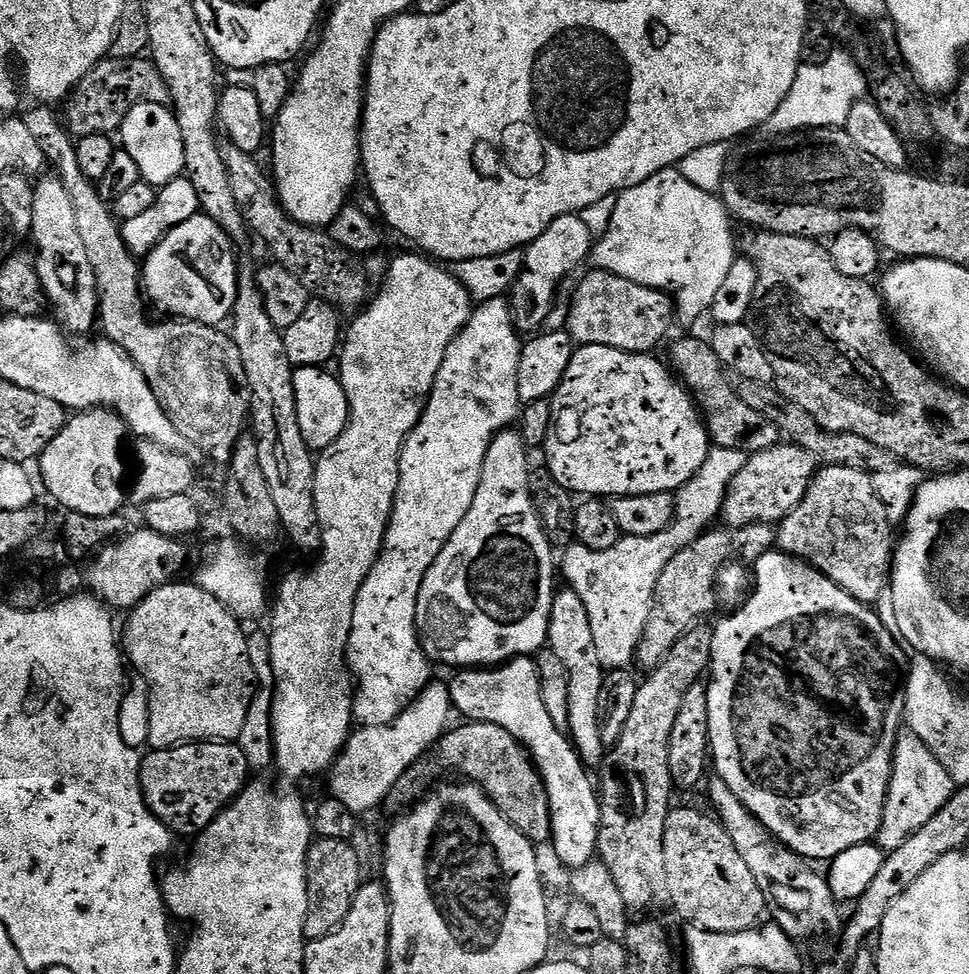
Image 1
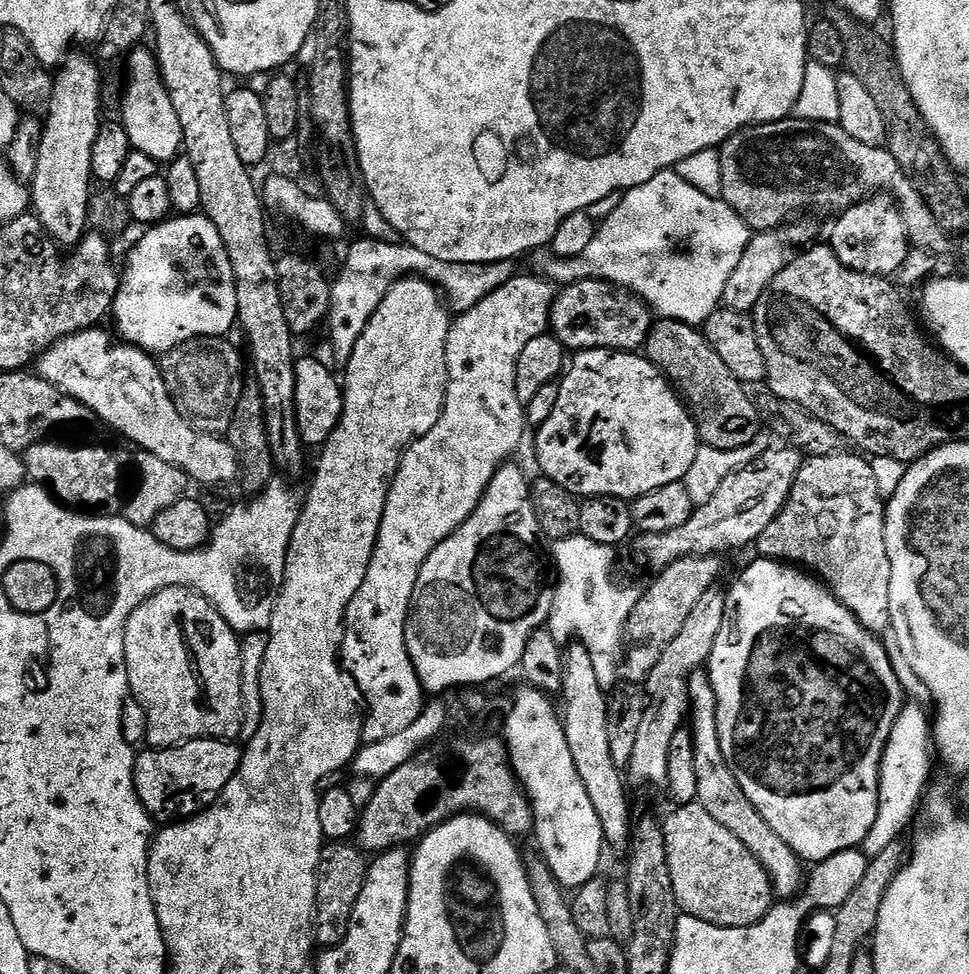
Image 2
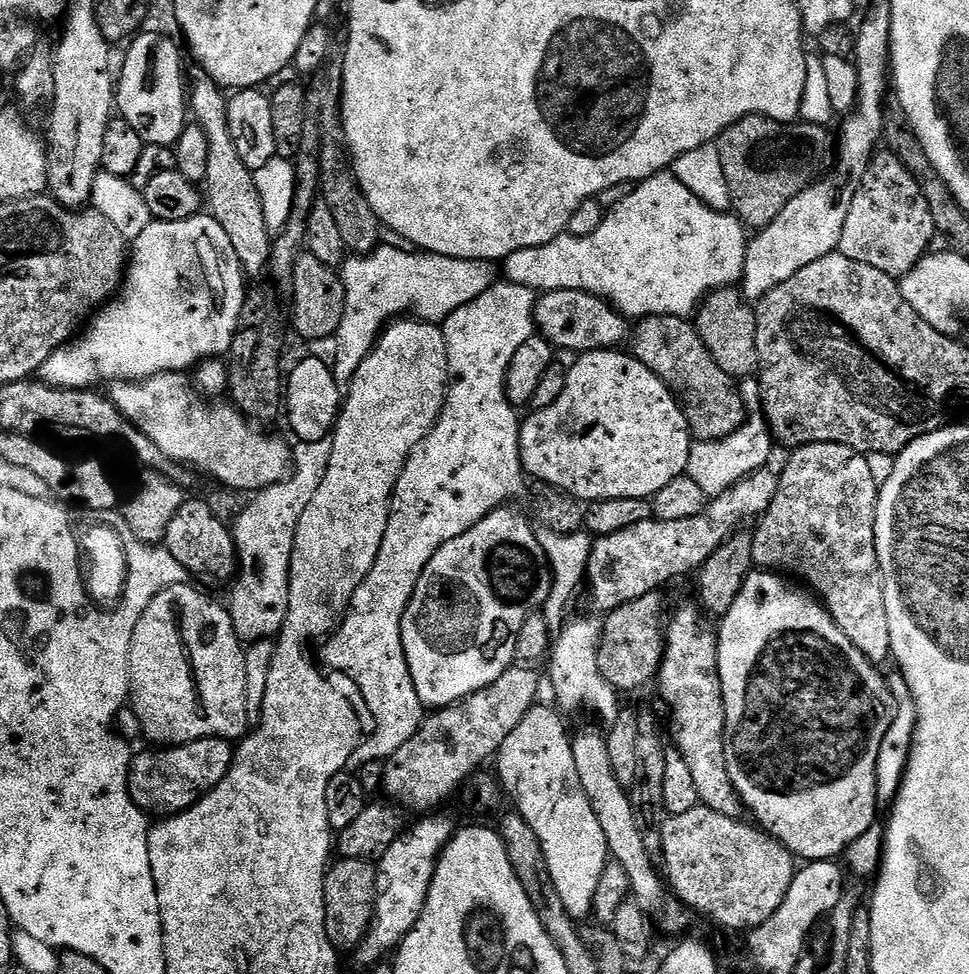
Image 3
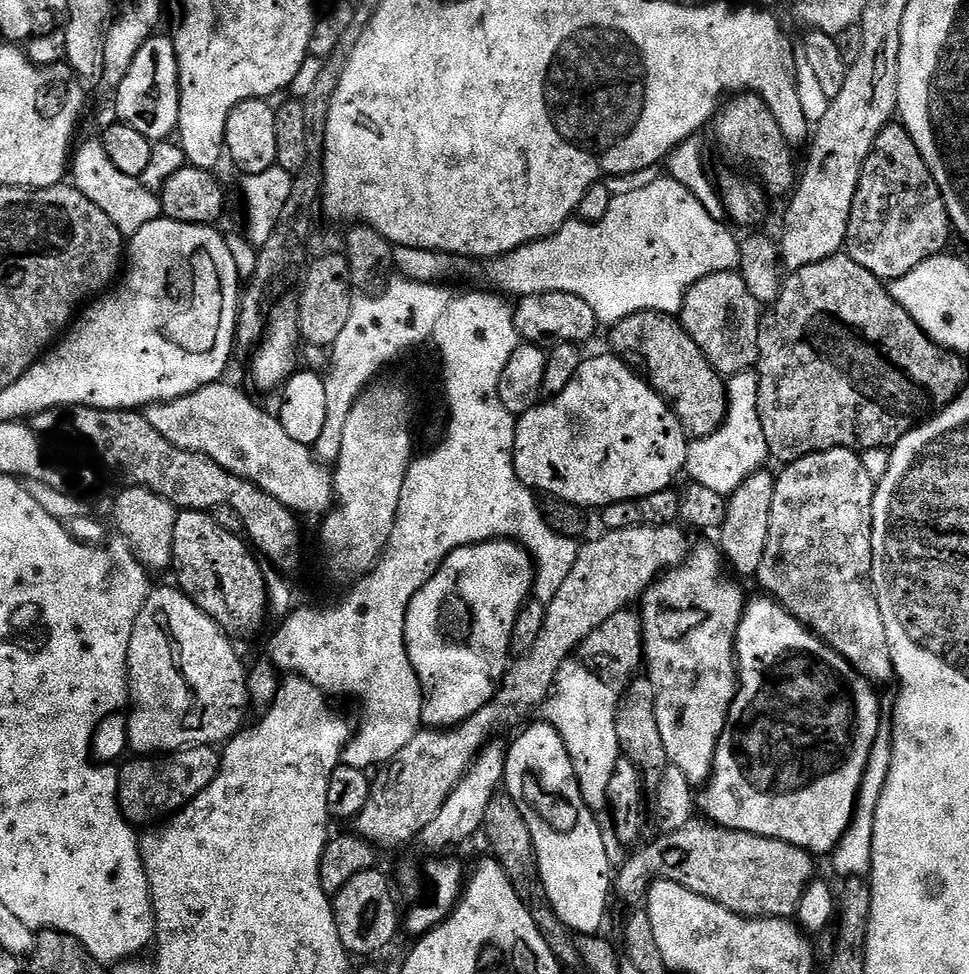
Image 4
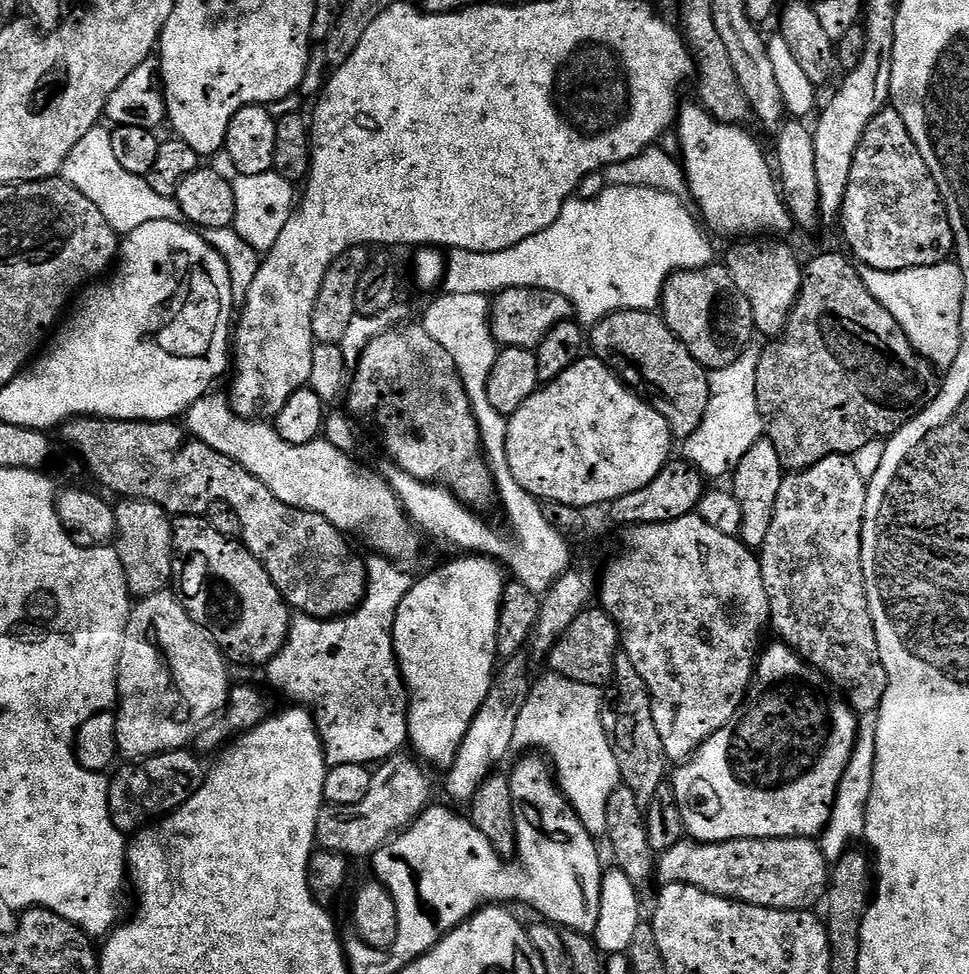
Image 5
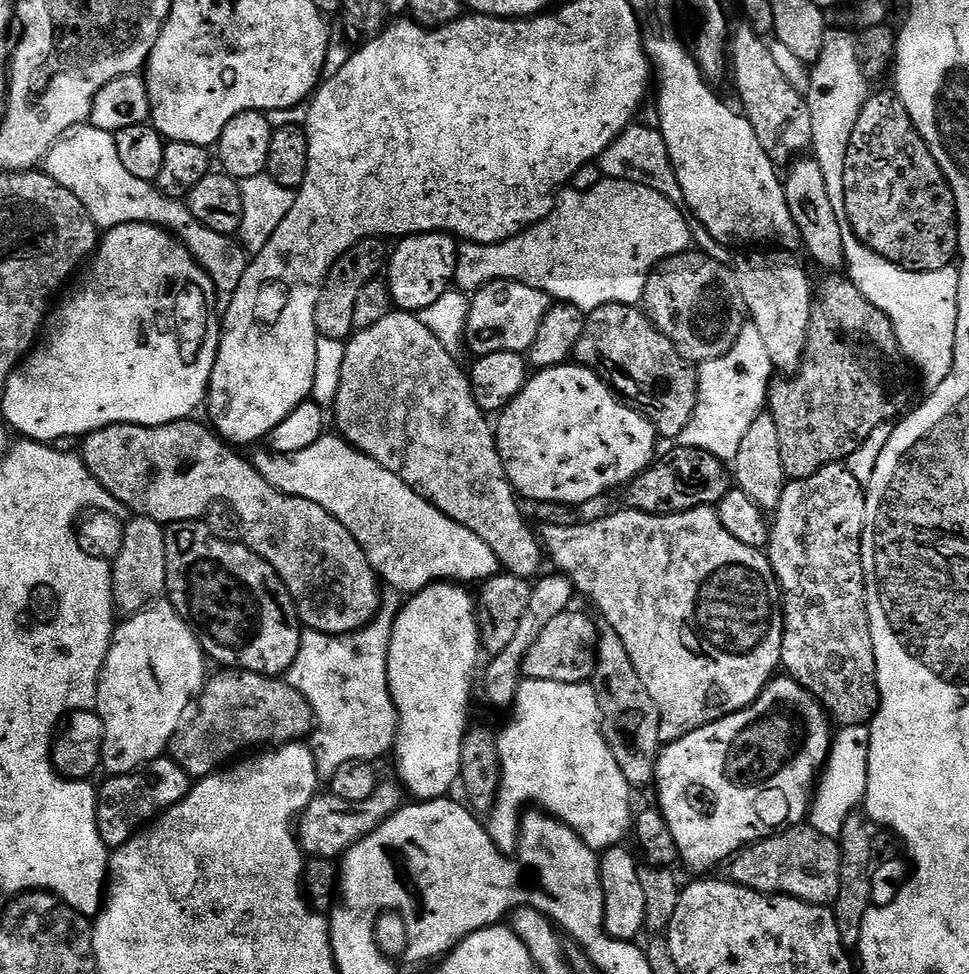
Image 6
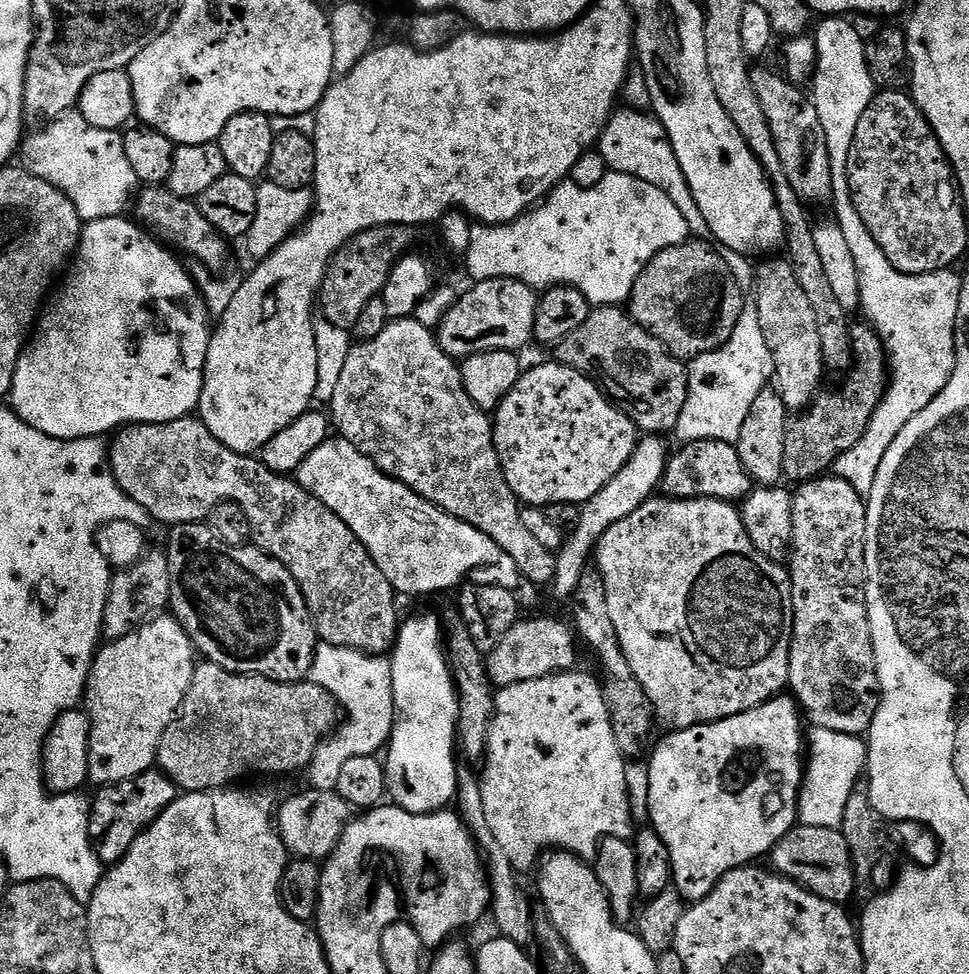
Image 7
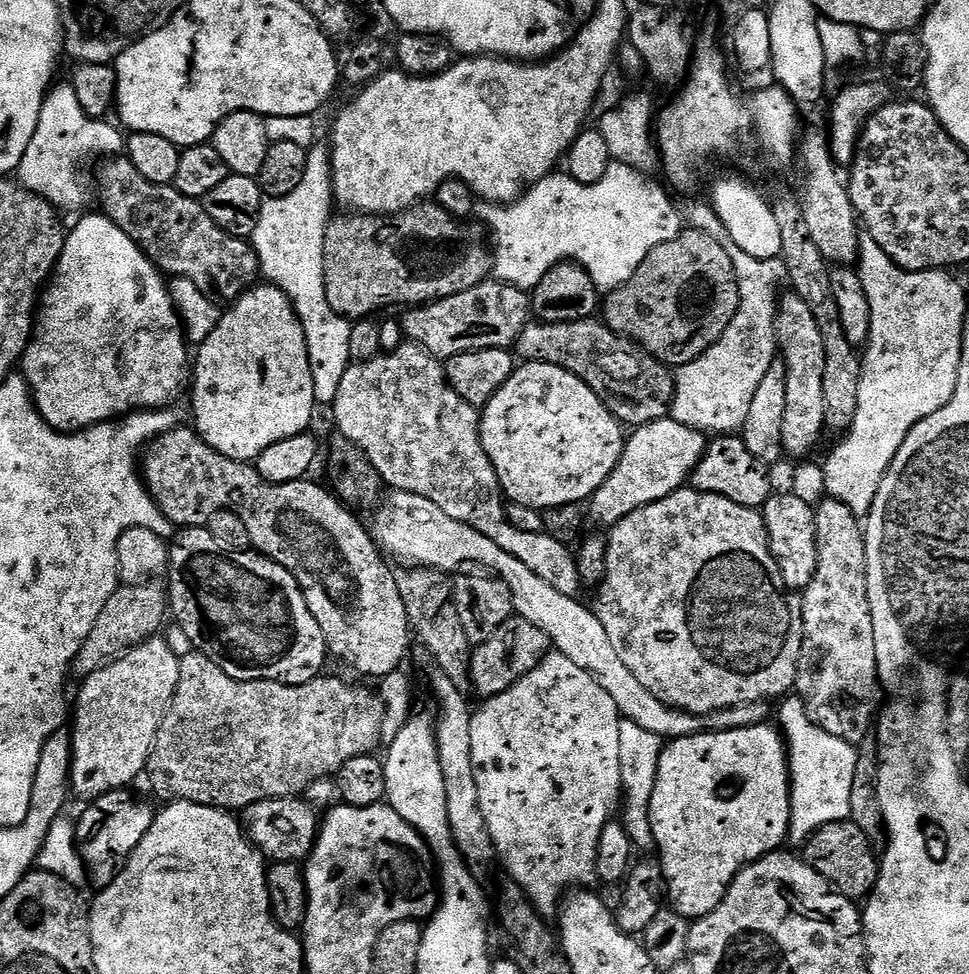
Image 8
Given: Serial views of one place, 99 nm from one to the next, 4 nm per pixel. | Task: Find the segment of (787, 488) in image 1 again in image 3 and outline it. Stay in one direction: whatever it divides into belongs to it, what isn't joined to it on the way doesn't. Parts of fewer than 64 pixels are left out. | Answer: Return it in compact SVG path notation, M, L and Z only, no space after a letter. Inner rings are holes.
M765 466L740 480L730 490L713 495L704 505L702 514L694 518L678 518L678 522L665 520L643 520L618 534L599 537L588 555L586 588L592 591L592 604L607 614L626 602L634 602L651 592L660 592L663 584L679 576L695 573L704 565L706 558L718 550L729 538L745 527L747 520L759 521L764 511L774 502L777 473Z

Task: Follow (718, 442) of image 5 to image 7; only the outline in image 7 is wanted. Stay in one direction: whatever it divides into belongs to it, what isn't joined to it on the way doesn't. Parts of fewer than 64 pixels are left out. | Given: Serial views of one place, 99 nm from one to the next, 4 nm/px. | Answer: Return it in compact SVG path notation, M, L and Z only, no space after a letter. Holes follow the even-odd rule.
M755 306L745 307L742 318L738 318L738 326L734 326L734 334L730 334L721 348L694 358L687 369L686 406L682 406L682 418L678 418L675 439L680 439L680 442L721 440L735 444L738 434L742 434L742 422L746 422L746 414L750 414L750 406L754 406L754 398L766 391L774 376L774 358L770 354L770 346L766 346L766 334L762 334L762 322L758 320Z

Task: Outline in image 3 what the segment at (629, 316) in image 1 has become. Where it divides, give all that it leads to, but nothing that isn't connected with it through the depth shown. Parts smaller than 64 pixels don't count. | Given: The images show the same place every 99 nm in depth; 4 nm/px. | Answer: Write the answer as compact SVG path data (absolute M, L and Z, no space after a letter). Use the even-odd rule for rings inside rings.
M554 290L543 293L537 299L536 327L553 349L565 348L571 354L612 350L629 339L630 324L622 313L616 311L601 296L582 290Z

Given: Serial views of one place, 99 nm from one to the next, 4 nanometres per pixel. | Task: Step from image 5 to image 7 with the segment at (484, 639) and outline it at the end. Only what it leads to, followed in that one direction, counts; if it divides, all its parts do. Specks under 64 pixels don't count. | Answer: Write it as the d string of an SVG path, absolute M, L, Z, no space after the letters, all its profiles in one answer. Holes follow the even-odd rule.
M412 616L405 624L403 621L390 653L390 704L396 707L396 725L393 728L391 725L390 739L386 744L388 792L396 807L414 814L443 812L451 805L448 803L456 800L456 723L460 711L456 686L448 668L442 620L436 616Z

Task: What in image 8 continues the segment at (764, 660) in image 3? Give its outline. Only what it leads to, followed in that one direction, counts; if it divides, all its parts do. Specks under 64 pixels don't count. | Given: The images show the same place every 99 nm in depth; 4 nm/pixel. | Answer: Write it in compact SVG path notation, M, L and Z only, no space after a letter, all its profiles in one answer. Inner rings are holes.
M765 722L763 724L755 724L754 726L746 726L745 728L727 728L726 730L722 730L721 732L710 732L710 731L702 731L698 734L694 734L693 736L683 736L682 738L678 738L677 740L667 741L663 745L660 761L658 762L658 766L656 767L656 781L654 782L654 794L650 798L650 810L648 811L648 821L650 822L650 826L652 827L652 838L654 841L655 851L660 851L660 857L658 857L658 863L660 869L664 872L664 887L666 889L666 900L670 903L671 911L677 912L680 916L684 916L690 922L695 922L701 920L706 914L710 914L713 910L720 905L722 902L722 898L725 893L728 892L728 888L732 884L732 879L739 874L747 864L753 864L755 860L761 860L764 856L769 856L771 852L777 851L781 847L780 843L785 843L788 840L788 827L790 826L790 810L792 809L792 782L788 774L788 749L786 747L786 741L781 735L779 731L775 727L771 728L771 723Z

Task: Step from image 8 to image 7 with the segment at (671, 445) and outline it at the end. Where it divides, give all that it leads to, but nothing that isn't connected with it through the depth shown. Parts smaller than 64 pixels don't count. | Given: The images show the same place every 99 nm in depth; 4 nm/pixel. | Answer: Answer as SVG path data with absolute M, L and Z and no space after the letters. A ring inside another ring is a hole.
M645 435L637 443L634 454L630 454L626 466L622 466L622 470L618 470L618 474L614 474L614 478L610 478L610 482L606 482L606 486L602 486L598 494L594 494L594 498L584 501L580 510L579 526L572 529L556 552L556 569L550 591L558 599L564 602L571 601L574 590L578 590L578 578L582 578L582 574L589 567L602 534L606 534L606 530L610 530L614 522L622 522L622 518L630 518L634 510L638 510L657 495L658 489L664 483L666 463L666 451L664 452L664 444L660 440L663 439L659 435Z

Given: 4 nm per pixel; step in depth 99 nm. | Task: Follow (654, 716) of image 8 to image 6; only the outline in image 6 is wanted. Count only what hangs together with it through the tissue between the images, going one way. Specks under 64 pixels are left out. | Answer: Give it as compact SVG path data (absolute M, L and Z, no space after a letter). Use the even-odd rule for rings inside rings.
M325 434L321 436L318 442L314 442L314 446L306 446L306 450L298 450L289 456L273 454L268 450L263 451L258 453L257 456L253 455L251 457L252 465L259 470L262 478L266 478L266 482L270 482L270 486L274 486L282 494L306 498L306 502L318 502L318 506L322 506L322 510L326 510L331 516L338 518L338 522L342 522L342 526L346 526L346 530L350 530L350 534L354 534L358 546L362 546L362 550L370 562L370 566L376 572L377 577L389 589L401 594L415 594L424 588L429 588L431 584L441 582L468 582L464 580L483 582L501 571L500 559L492 553L490 546L486 546L486 542L482 542L482 538L478 538L478 534L474 534L474 530L466 530L466 526L462 526L458 522L454 522L446 514L442 514L429 500L422 498L410 486L406 486L406 482L402 482L402 478L398 478L398 474L390 474L390 470L386 470L386 466L378 466L378 462L374 462L374 458L370 458L365 452L358 451L353 444L349 444L347 440L339 435Z

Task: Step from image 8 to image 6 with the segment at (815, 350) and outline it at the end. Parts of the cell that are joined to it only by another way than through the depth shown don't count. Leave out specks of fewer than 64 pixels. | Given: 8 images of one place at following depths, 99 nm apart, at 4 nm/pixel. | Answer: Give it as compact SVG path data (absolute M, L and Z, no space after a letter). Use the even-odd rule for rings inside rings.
M783 250L745 252L748 253L741 260L739 257L735 261L734 271L738 278L738 290L742 290L742 298L748 307L749 321L763 339L773 369L777 373L784 372L780 374L799 373L800 365L805 361L814 284L808 281L808 272L800 265L799 255Z

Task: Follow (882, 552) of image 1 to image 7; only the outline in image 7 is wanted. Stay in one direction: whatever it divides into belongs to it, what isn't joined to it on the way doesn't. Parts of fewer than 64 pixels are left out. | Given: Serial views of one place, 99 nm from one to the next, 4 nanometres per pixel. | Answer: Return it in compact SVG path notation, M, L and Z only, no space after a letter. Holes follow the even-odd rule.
M835 474L809 480L792 496L790 575L794 626L788 688L812 728L863 737L880 705L880 679L866 598L865 497Z

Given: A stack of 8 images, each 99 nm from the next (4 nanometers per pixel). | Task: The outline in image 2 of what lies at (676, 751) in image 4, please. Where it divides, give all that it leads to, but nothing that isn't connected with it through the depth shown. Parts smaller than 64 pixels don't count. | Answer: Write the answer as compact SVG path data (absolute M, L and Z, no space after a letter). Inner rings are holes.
M701 670L692 675L688 682L688 694L690 697L691 720L690 727L694 738L694 762L698 773L698 794L696 799L712 818L718 818L722 826L726 826L732 834L744 843L762 862L766 874L772 879L773 893L781 901L788 902L801 895L806 884L806 868L799 856L762 818L762 814L746 798L742 786L738 782L736 773L728 763L726 754L722 754L722 742L718 738L718 718L716 717L716 695L712 689L712 683L708 680L707 671Z

